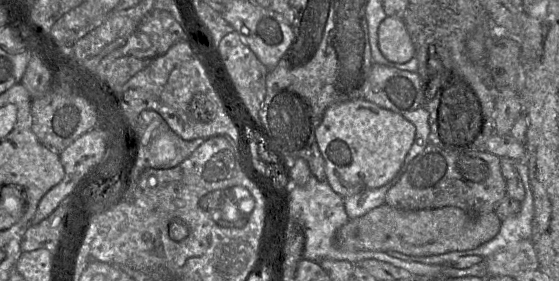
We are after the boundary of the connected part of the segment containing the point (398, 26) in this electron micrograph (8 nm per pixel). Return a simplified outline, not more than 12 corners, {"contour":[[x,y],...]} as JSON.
{"contour":[[387,16],[378,44],[391,62],[406,63],[415,47],[404,19]]}

